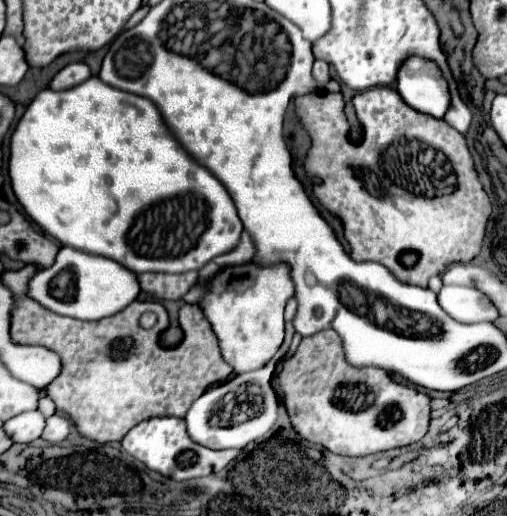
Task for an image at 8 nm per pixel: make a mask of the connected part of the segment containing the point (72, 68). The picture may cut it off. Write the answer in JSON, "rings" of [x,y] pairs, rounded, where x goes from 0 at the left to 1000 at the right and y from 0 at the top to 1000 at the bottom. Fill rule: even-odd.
{"rings":[[[138,122],[130,126],[122,138],[114,138],[107,145],[107,153],[99,157],[99,172],[107,176],[122,176],[146,165],[158,165],[162,157],[170,157],[178,149],[178,130],[170,122]]]}

